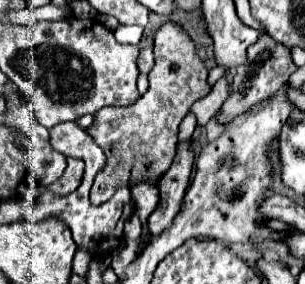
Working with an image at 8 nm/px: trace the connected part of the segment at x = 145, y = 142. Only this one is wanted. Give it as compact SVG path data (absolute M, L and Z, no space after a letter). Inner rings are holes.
M177 22L161 24L153 34L155 66L149 72L149 90L129 106L107 106L95 114L91 136L103 148L107 164L95 176L91 186L91 202L107 202L119 184L133 186L139 180L157 182L171 166L177 150L177 128L191 104L203 98L211 86L207 84L207 68L195 54L191 38Z

